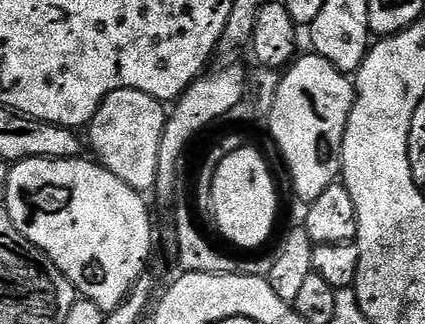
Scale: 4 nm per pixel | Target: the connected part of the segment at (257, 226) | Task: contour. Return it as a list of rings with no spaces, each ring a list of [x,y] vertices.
[[[250,147],[232,151],[212,179],[212,195],[208,206],[214,212],[218,229],[234,245],[242,249],[258,249],[274,233],[274,220],[278,217],[278,189],[270,174],[270,165]]]

